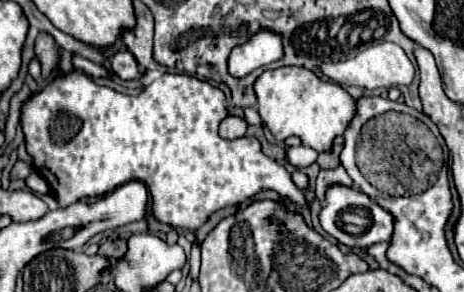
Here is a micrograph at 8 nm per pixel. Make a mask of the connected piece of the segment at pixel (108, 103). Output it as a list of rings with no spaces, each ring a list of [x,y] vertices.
[[[74,71],[72,75],[64,75],[64,77],[58,77],[54,83],[50,83],[42,93],[30,97],[26,103],[24,103],[24,109],[22,109],[22,129],[24,129],[24,135],[26,135],[26,149],[28,153],[34,157],[34,169],[48,181],[50,189],[52,189],[52,195],[56,197],[56,201],[62,205],[62,207],[68,207],[72,203],[76,203],[78,199],[82,197],[102,197],[106,193],[112,193],[116,187],[128,183],[128,181],[142,181],[146,183],[150,195],[152,195],[152,209],[154,209],[154,217],[160,221],[160,223],[168,223],[176,229],[190,229],[190,231],[196,231],[198,227],[202,227],[212,213],[216,213],[218,209],[222,207],[230,207],[230,205],[240,205],[244,203],[246,199],[254,197],[256,193],[262,193],[262,191],[276,191],[280,193],[282,197],[286,197],[290,201],[290,205],[294,207],[310,207],[308,199],[298,191],[298,187],[292,183],[290,179],[290,173],[280,165],[276,163],[274,159],[266,157],[262,151],[260,151],[260,143],[254,139],[254,137],[242,137],[242,139],[234,139],[234,141],[226,141],[218,135],[218,125],[220,121],[226,117],[226,99],[224,99],[224,93],[218,89],[218,87],[212,87],[210,83],[206,81],[200,81],[192,75],[172,75],[172,73],[164,73],[160,79],[156,79],[152,85],[148,85],[140,95],[132,97],[132,95],[124,95],[124,93],[118,93],[106,85],[98,85],[94,83],[86,73],[80,73],[80,71]]]

